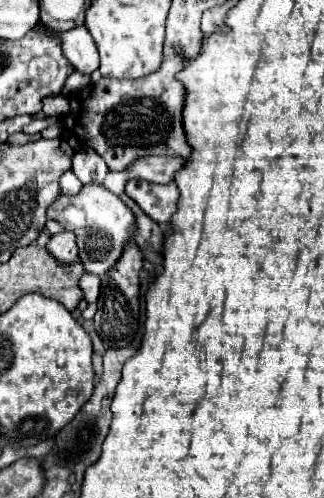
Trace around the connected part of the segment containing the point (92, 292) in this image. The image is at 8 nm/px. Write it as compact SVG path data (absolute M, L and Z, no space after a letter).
M84 274L84 276L80 278L78 286L80 286L80 290L84 292L84 300L86 300L88 304L92 304L92 302L98 300L98 294L100 294L100 278L98 278L98 276L94 276L94 274Z

